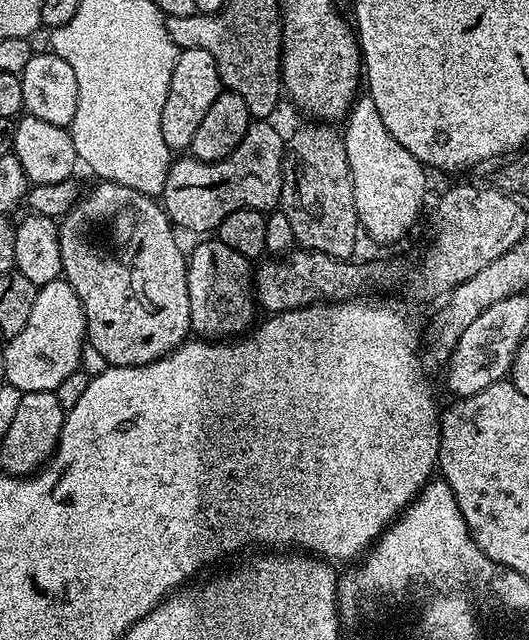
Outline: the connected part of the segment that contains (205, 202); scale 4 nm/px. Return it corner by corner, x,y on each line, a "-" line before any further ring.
254,122
231,156
206,164
202,160
175,159
166,171
160,203
171,225
198,234
213,233
232,210
251,208
266,214
282,202
282,157
284,136
270,122

